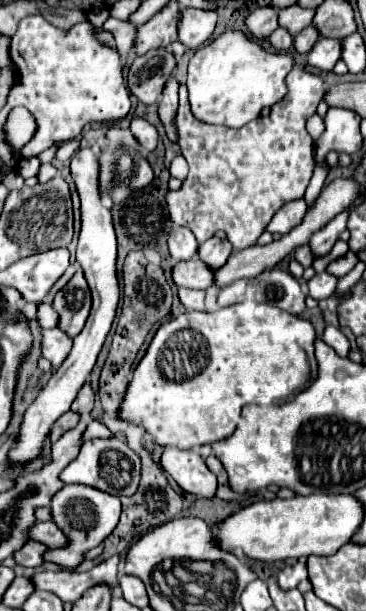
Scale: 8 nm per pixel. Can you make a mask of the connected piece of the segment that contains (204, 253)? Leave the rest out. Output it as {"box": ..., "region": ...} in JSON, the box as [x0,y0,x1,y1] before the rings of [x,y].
{"box":[199,238,233,270],"region":[[[209,238],[205,244],[199,246],[199,258],[215,270],[221,268],[225,260],[229,260],[231,252],[233,252],[233,246],[227,240],[219,240],[219,238]]]}

